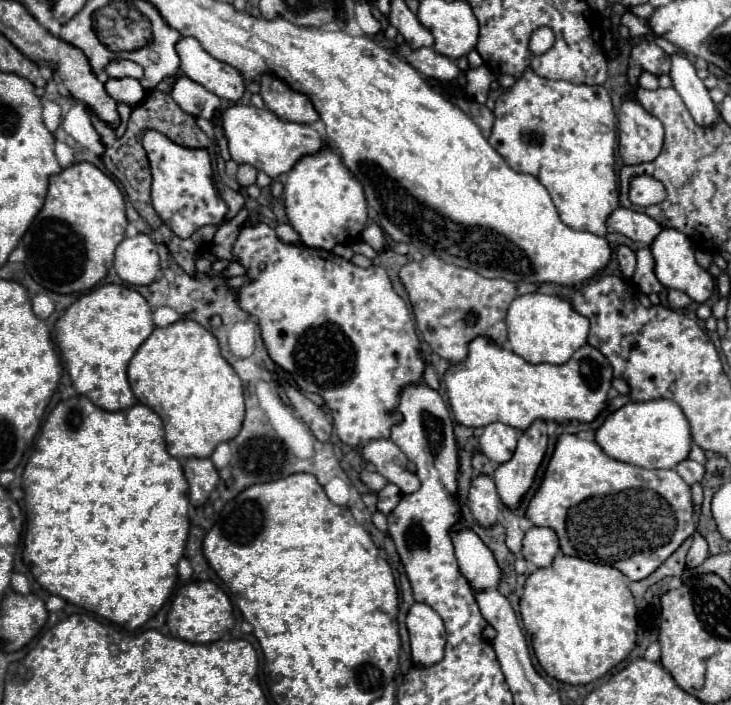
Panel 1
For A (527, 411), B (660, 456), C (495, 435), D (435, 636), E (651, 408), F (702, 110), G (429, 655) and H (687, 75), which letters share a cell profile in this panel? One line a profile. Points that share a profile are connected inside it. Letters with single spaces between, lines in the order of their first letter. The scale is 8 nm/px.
A
B E
C
D G
F H

